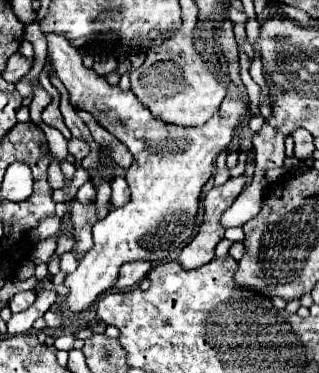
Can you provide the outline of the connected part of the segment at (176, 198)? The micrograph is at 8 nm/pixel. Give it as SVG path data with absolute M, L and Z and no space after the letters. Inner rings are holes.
M44 32L48 42L48 62L54 74L62 80L70 94L72 106L80 106L94 114L94 118L120 142L126 144L134 156L132 166L126 172L132 196L122 208L114 208L106 218L98 220L92 228L94 248L90 248L76 268L76 272L64 278L68 294L58 298L62 318L80 316L102 292L114 288L118 270L122 264L132 260L162 262L168 252L180 250L190 236L196 232L196 212L202 186L214 174L214 160L226 152L234 128L250 114L248 102L226 96L220 110L202 126L184 128L176 124L164 124L152 118L150 110L136 100L128 90L122 92L118 86L108 86L94 70L86 70L78 48L74 48L62 34Z

